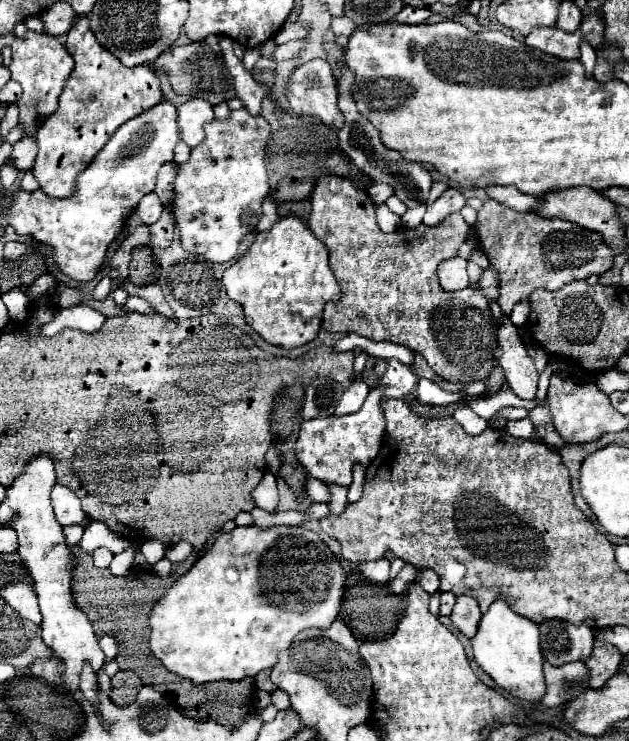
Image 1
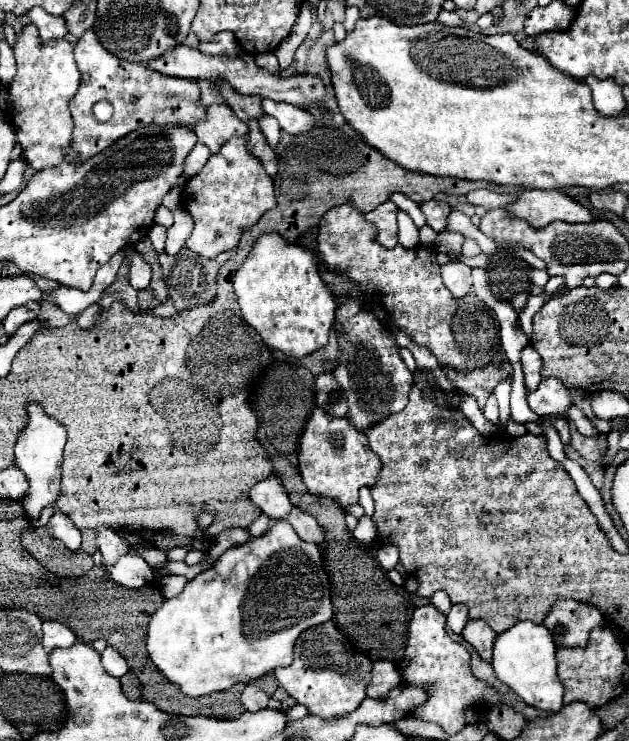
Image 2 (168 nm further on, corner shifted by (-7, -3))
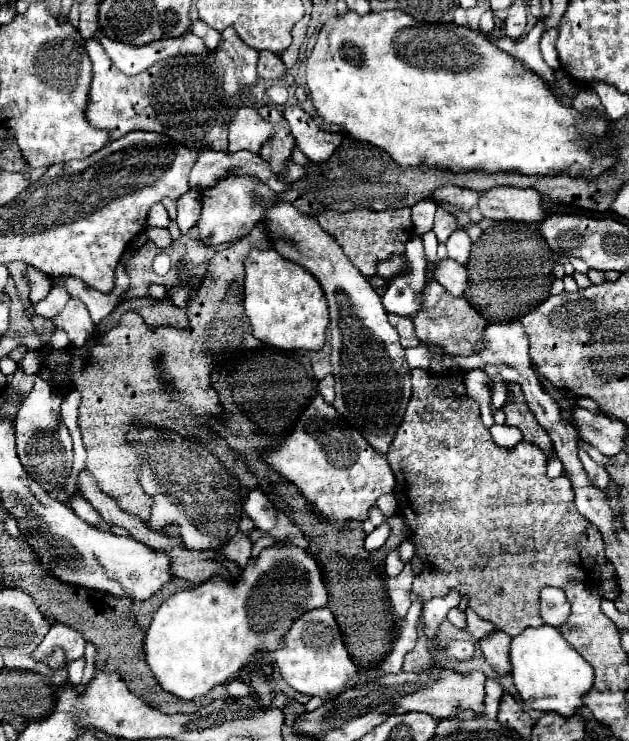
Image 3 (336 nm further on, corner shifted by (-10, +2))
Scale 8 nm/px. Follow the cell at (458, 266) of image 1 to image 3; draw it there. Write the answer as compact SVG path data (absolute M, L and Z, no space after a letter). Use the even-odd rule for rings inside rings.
M439 260L437 270L435 270L435 280L443 284L453 296L463 296L467 284L469 284L469 274L467 268L457 264L455 260Z

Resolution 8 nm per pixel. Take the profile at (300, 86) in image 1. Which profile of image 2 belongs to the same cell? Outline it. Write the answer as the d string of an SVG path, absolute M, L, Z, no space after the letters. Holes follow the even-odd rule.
M176 45L174 49L168 49L164 55L150 59L144 63L148 69L154 69L162 75L172 75L172 77L186 77L186 79L206 79L210 83L222 83L226 81L234 91L242 95L258 95L258 97L268 97L274 101L286 101L296 107L308 109L314 103L320 103L324 99L324 85L320 77L310 77L310 75L294 75L294 77L280 77L272 75L266 69L256 67L252 55L244 57L224 57L224 55L204 55L198 49L192 49L188 45Z

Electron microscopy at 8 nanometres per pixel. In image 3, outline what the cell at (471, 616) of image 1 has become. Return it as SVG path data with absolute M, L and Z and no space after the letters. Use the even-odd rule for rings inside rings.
M491 632L491 636L485 636L483 640L479 640L479 648L485 656L485 660L489 662L489 666L497 672L497 674L509 674L509 642L511 636L507 636L505 632Z

